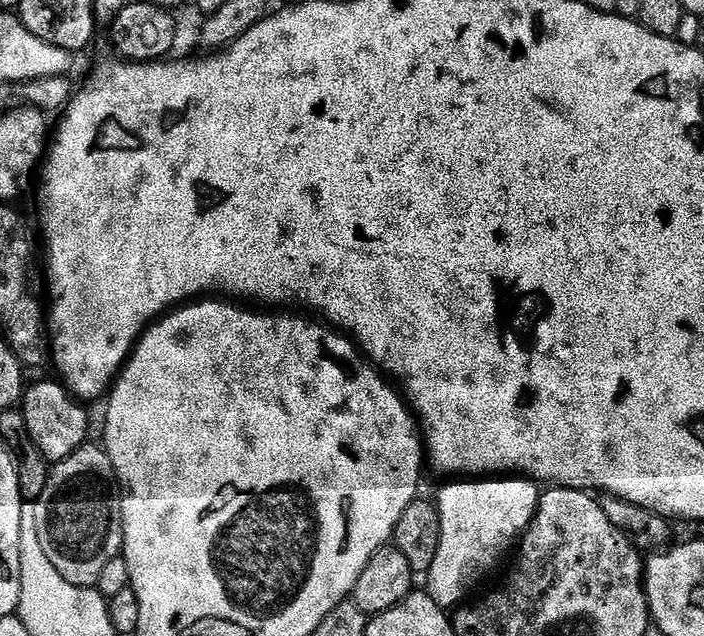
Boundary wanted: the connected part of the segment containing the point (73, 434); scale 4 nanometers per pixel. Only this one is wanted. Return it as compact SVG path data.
M56 380L34 385L31 383L25 389L22 397L24 427L45 461L60 463L85 445L88 434L88 414L85 408L87 407L72 396L63 383Z

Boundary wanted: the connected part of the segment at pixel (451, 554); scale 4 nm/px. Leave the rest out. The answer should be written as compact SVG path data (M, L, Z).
M456 478L448 482L440 497L434 500L440 512L441 540L434 562L426 573L426 591L440 608L452 610L463 605L469 599L467 596L503 562L504 555L517 547L520 537L532 525L541 495L541 485L531 478Z

